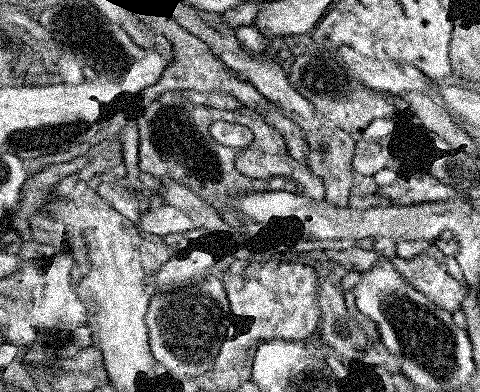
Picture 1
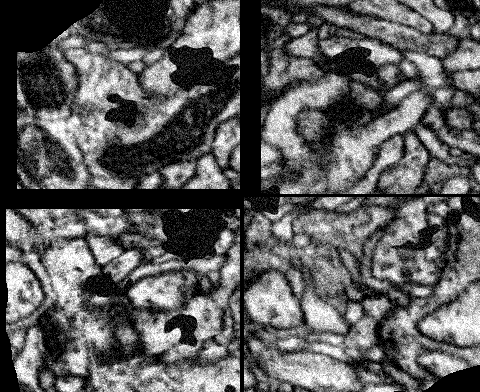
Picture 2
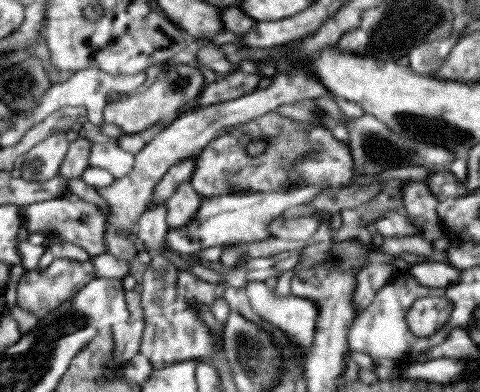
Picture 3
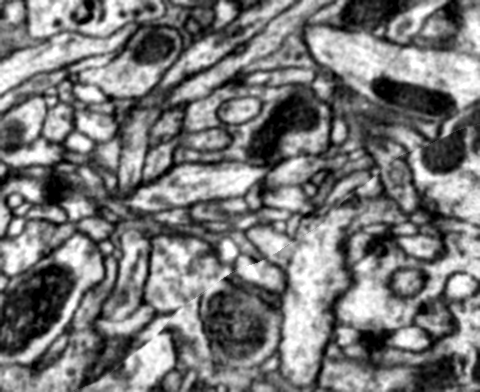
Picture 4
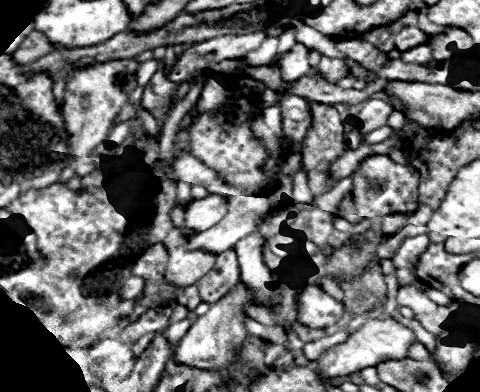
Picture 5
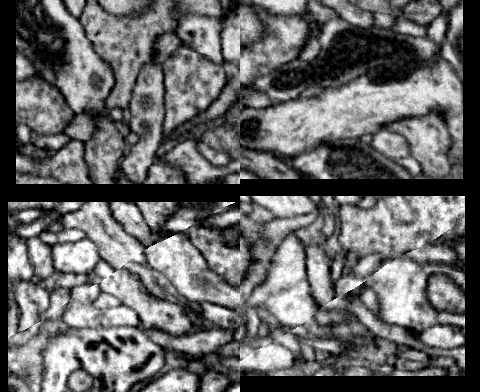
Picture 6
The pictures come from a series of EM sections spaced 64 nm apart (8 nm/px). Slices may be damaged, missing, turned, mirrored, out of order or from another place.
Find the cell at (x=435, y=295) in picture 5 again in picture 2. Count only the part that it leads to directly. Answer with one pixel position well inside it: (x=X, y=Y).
(x=393, y=371)

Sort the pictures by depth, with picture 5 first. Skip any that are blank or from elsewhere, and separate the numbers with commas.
5, 2, 6, 3, 4, 1

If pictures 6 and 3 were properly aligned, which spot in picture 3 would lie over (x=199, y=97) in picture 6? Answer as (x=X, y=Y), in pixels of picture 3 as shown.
(x=179, y=322)

